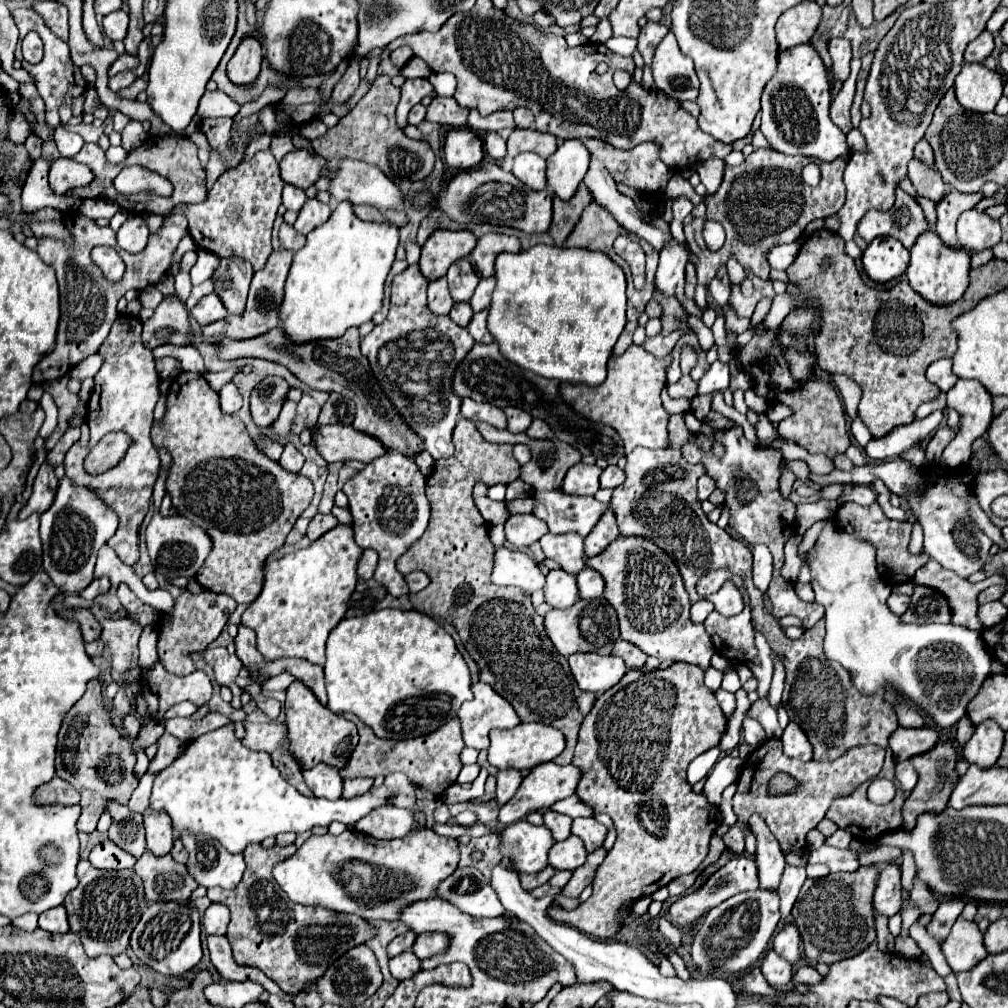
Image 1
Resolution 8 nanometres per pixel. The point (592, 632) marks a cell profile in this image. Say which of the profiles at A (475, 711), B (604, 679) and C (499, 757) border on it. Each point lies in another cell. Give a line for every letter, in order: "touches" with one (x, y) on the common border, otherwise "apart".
A: apart
B: touches (589, 652)
C: apart

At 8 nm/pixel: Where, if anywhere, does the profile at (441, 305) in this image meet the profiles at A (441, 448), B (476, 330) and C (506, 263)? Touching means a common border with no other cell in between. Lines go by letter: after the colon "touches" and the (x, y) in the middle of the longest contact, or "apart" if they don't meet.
A: touches (428, 306)
B: apart
C: apart

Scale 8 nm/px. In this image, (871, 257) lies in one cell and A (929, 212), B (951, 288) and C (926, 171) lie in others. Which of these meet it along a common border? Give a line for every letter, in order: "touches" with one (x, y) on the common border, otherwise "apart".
A: apart
B: touches (908, 262)
C: apart

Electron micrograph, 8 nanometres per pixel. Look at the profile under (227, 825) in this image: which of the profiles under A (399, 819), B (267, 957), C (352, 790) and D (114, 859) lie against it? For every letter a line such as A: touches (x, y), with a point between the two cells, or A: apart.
A: touches (370, 812)
B: touches (250, 843)
C: touches (356, 795)
D: apart

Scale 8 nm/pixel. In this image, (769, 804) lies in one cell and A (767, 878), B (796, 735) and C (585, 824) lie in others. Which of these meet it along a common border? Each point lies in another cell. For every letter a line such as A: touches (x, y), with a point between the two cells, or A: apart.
A: touches (767, 826)
B: touches (792, 757)
C: apart

